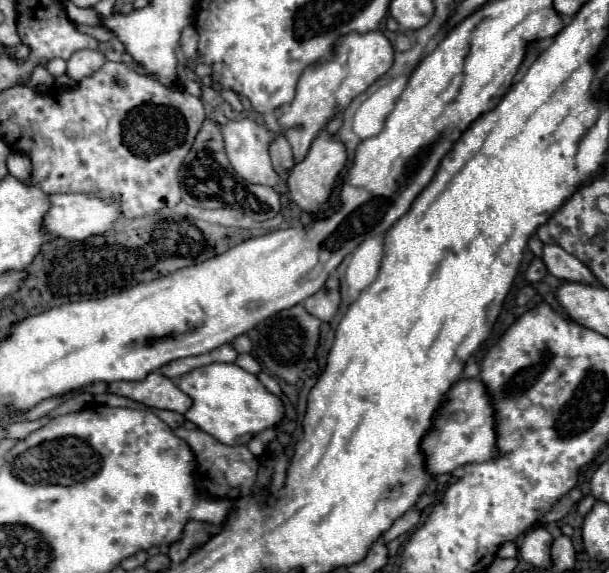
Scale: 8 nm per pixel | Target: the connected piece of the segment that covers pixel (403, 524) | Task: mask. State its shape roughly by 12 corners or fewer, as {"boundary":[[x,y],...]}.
{"boundary":[[409,510],[383,532],[383,540],[391,542],[411,532],[419,522],[419,512]]}

